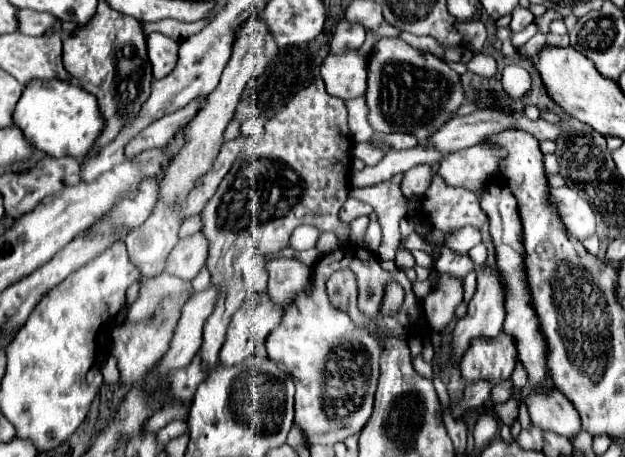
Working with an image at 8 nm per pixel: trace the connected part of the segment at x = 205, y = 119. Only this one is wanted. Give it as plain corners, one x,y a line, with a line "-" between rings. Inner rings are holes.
250,17
244,23
244,27
232,47
232,57
230,57
228,65
224,67
218,87
212,91
212,95
206,97
206,105
202,107
200,115
196,115
196,119
192,119
192,123
186,127
184,145
178,151
176,159
170,163
164,179
158,183
160,187
158,187
156,207
152,209
152,213
148,215
144,225
132,229
124,239
132,263
138,267
138,271
144,277
158,277
166,271
164,263
168,263
168,255
178,243
178,231
182,225
178,205
184,203
184,199
188,197
188,191
192,191
192,187
196,187
196,181
200,181
208,171
212,171
214,159
222,147
224,131
226,131
228,123
234,119
236,107
240,105
248,83
266,71
268,63
274,59
276,53
278,53
276,41
272,39
272,35
268,35
268,29
264,27
264,23
256,23
256,17

